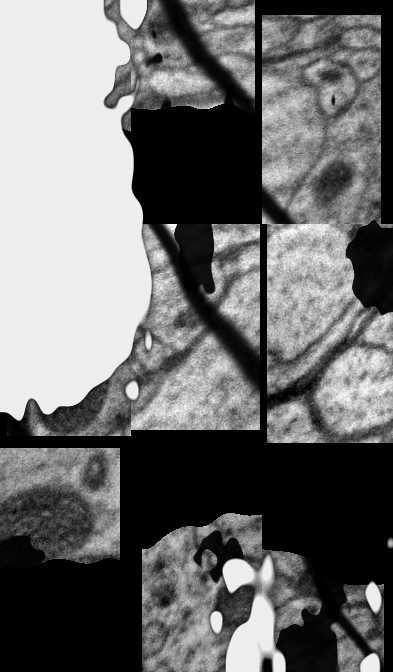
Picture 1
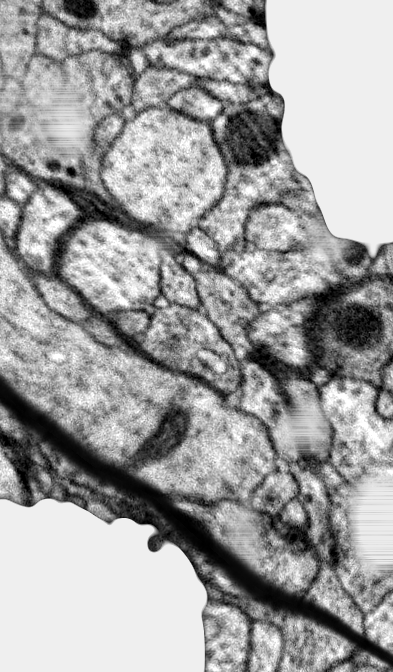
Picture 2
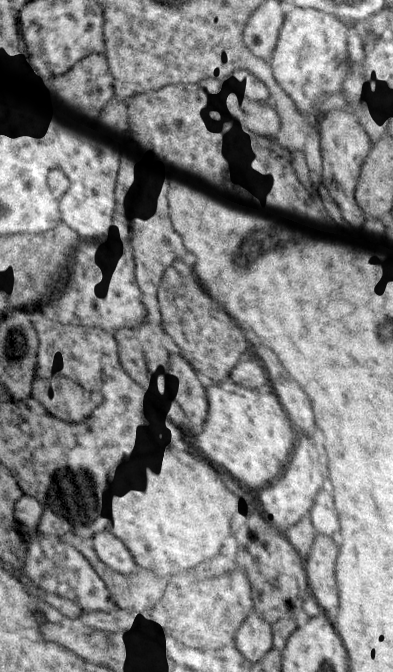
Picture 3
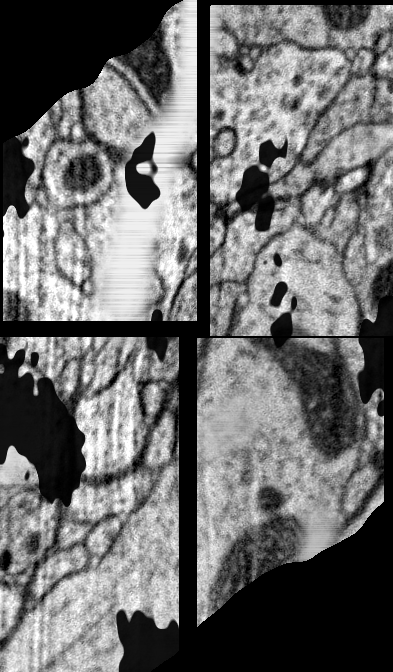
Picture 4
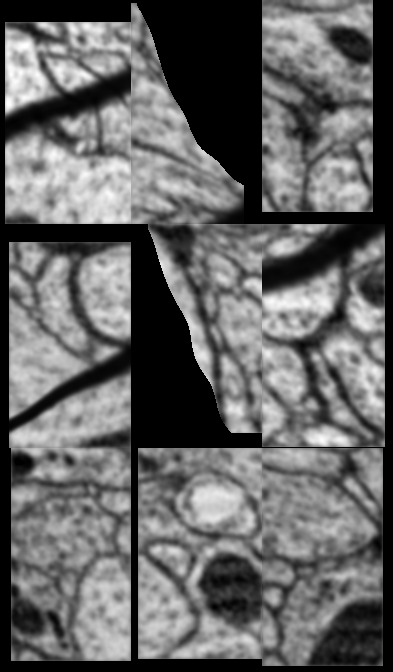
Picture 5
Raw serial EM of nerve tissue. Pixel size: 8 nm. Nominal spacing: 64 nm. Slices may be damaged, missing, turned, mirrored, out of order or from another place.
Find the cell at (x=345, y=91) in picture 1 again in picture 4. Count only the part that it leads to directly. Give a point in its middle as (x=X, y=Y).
(x=314, y=202)

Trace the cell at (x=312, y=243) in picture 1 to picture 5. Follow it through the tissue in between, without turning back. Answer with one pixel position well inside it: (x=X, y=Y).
(x=126, y=617)

